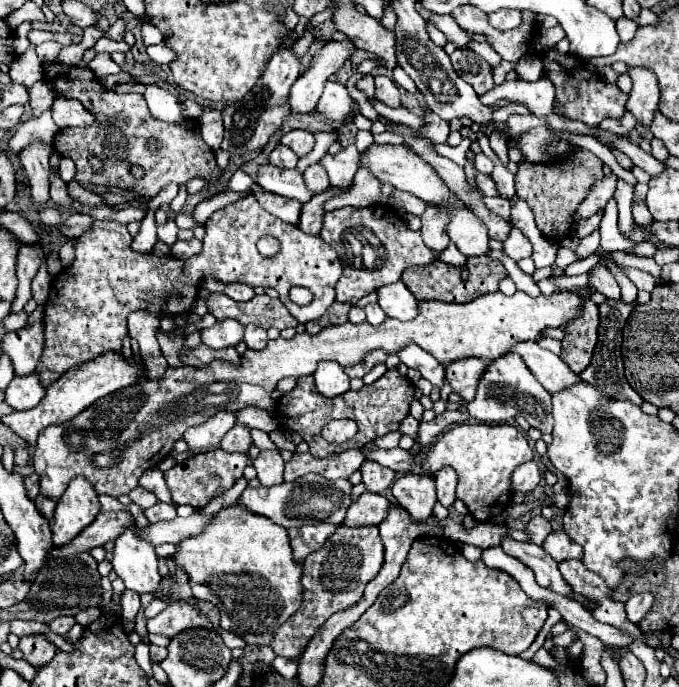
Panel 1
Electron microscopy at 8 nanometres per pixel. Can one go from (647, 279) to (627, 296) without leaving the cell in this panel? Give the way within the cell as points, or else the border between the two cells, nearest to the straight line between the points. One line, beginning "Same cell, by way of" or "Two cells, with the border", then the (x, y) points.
Two cells, with the border (620, 267), (620, 269), (633, 281), (633, 284), (635, 284), (635, 286), (638, 288), (638, 291)

